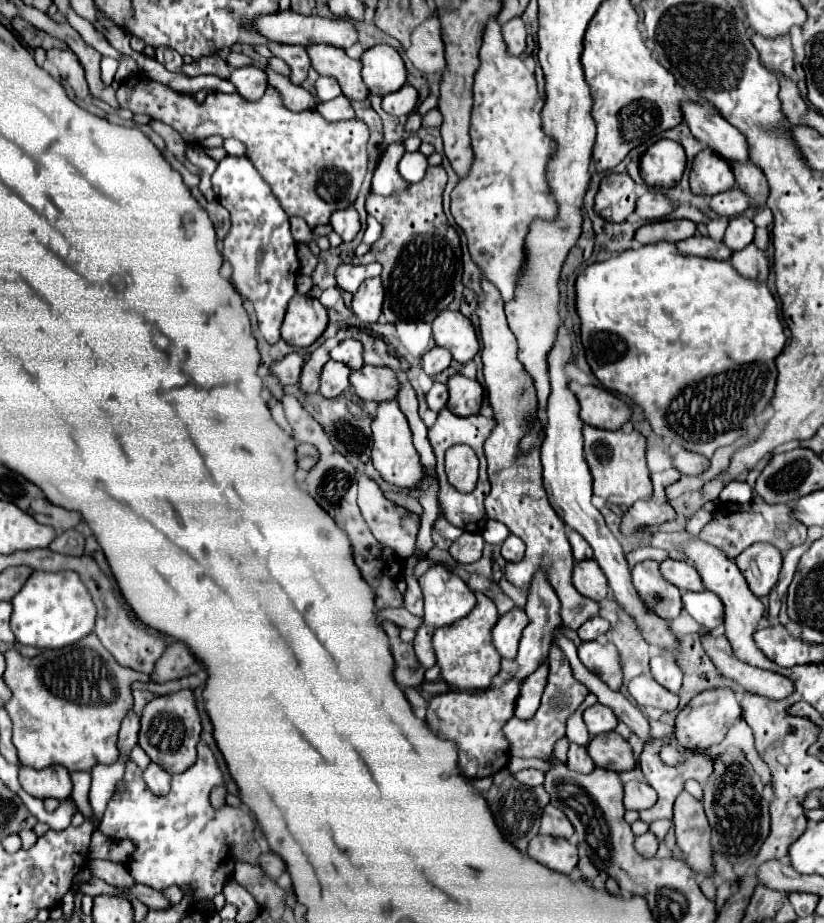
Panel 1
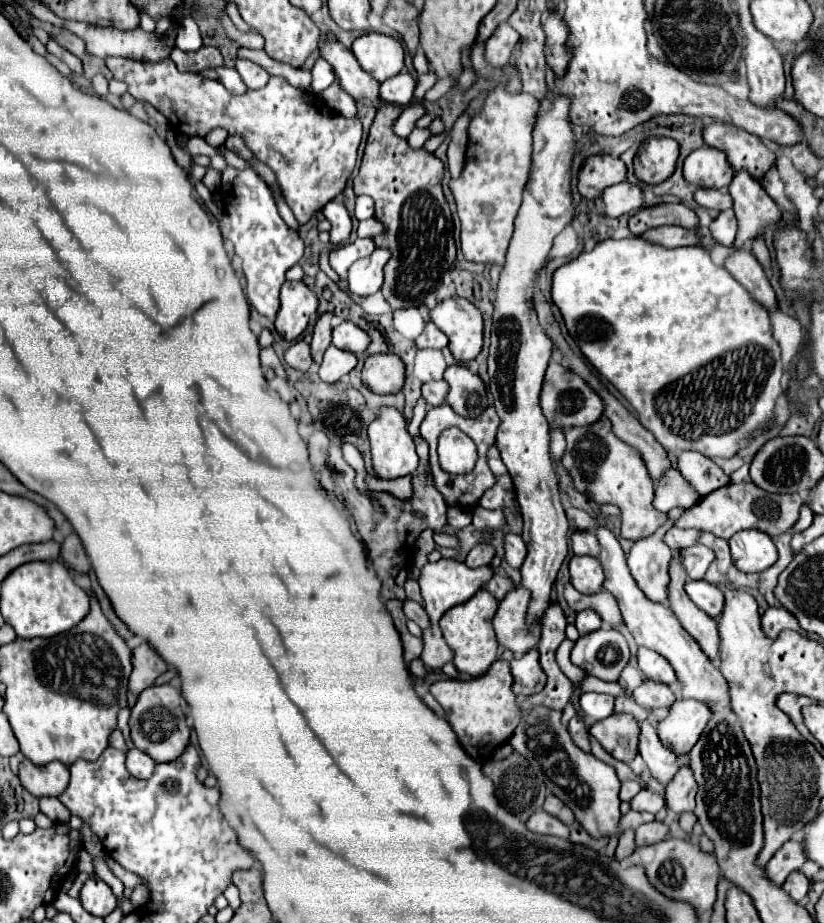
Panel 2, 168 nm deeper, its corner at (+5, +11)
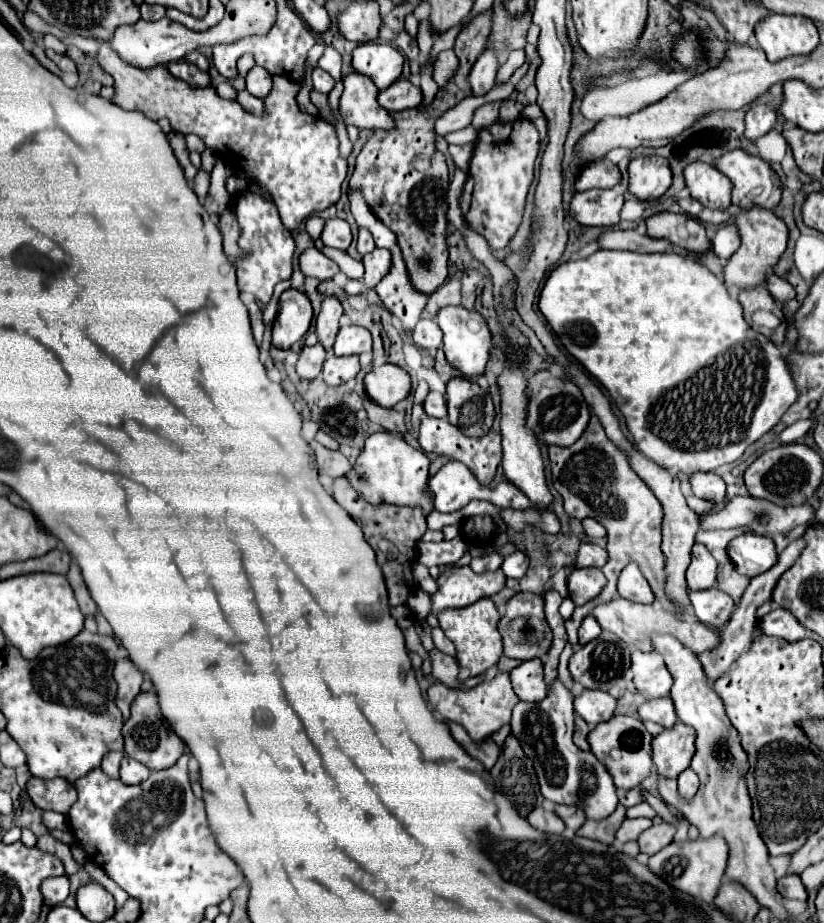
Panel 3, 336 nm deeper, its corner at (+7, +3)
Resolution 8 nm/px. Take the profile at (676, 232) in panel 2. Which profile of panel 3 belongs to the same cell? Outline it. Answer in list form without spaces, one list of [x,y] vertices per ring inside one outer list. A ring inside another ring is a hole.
[[[609,230],[597,238],[599,248],[605,250],[631,250],[631,252],[665,252],[667,240],[641,236],[635,230]]]

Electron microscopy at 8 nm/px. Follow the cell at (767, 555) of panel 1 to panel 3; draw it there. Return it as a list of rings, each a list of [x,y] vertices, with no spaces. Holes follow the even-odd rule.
[[[743,534],[729,542],[729,558],[733,560],[739,574],[749,578],[767,572],[777,562],[775,542],[769,536]]]

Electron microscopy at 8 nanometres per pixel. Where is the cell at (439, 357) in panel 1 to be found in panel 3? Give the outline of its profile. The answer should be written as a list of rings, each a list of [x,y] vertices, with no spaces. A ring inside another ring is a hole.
[[[421,318],[413,330],[413,342],[429,352],[435,352],[441,348],[443,344],[443,332],[437,326],[437,322],[429,320],[429,318]]]

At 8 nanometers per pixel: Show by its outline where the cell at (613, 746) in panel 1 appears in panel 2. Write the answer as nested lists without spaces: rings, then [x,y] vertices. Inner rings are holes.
[[[611,714],[609,718],[595,722],[591,734],[617,760],[629,762],[637,754],[637,720],[633,716]]]

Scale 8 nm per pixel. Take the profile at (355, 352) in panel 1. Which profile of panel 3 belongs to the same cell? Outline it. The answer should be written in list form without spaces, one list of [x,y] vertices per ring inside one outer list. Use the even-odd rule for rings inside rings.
[[[341,326],[335,340],[335,356],[351,356],[371,352],[371,334],[361,326]]]

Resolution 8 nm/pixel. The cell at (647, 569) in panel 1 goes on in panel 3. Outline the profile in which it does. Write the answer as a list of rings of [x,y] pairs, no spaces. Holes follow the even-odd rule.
[[[629,564],[623,568],[619,582],[617,582],[617,592],[621,598],[635,600],[641,604],[651,604],[655,600],[651,588],[649,588],[649,582],[645,580],[645,576],[641,574],[637,564]]]

